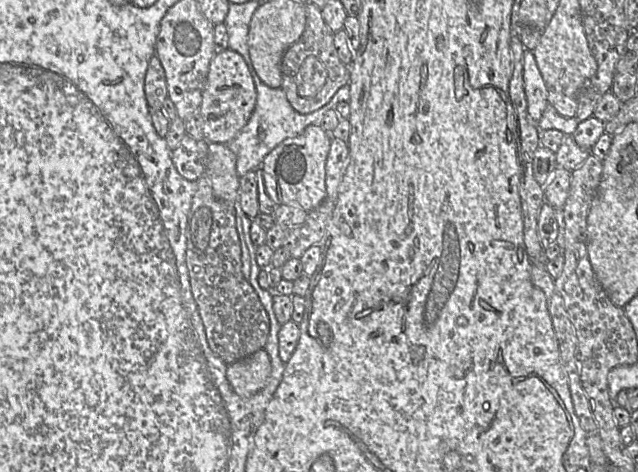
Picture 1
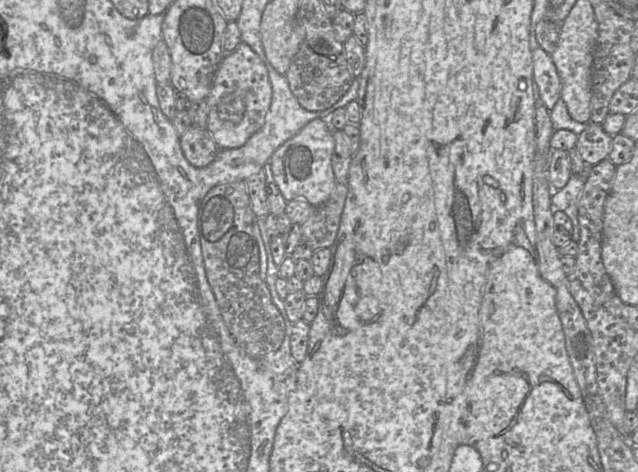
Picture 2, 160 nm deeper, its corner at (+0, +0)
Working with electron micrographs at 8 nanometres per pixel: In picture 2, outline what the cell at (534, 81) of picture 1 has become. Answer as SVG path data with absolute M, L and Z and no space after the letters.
M542 48L533 50L533 69L538 96L550 111L561 98L561 80L551 55Z

